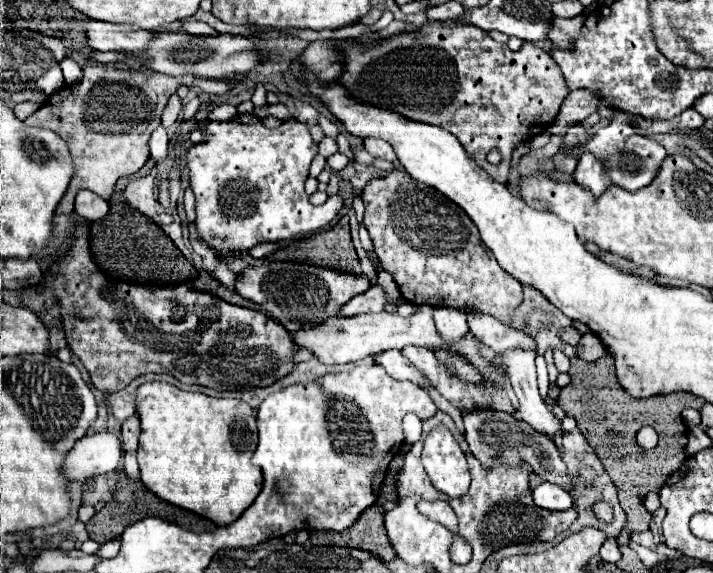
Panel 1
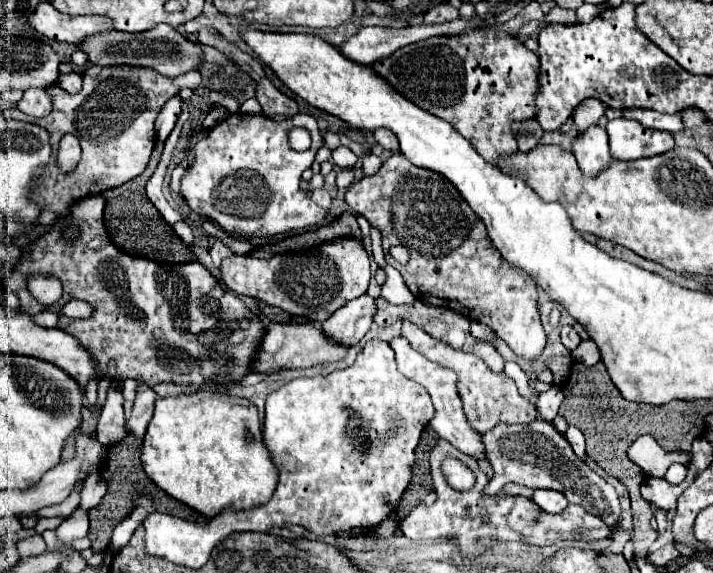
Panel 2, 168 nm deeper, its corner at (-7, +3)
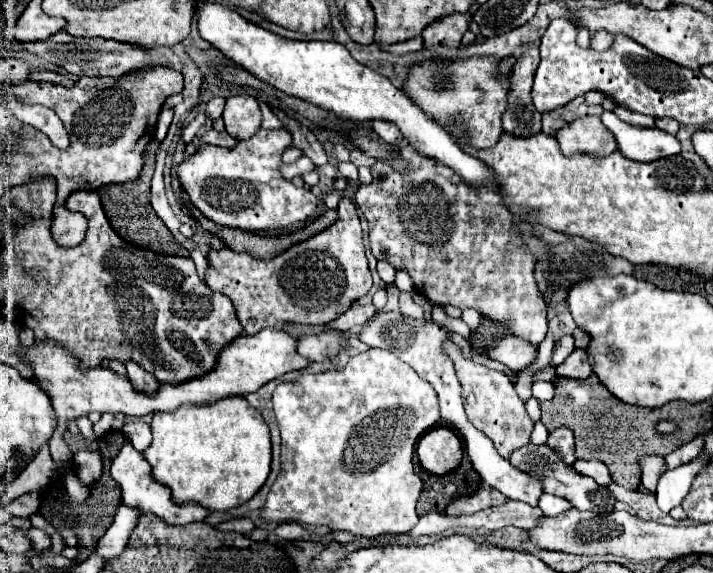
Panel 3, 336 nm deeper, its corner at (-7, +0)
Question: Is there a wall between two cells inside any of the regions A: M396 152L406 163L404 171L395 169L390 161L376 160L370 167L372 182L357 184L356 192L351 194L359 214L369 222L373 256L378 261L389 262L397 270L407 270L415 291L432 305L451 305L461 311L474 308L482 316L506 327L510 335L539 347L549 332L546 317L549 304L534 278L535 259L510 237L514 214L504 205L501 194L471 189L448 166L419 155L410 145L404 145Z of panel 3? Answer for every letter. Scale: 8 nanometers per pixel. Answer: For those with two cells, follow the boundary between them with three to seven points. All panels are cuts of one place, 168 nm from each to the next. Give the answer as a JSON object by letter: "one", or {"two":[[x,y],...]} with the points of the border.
{"A":"one"}

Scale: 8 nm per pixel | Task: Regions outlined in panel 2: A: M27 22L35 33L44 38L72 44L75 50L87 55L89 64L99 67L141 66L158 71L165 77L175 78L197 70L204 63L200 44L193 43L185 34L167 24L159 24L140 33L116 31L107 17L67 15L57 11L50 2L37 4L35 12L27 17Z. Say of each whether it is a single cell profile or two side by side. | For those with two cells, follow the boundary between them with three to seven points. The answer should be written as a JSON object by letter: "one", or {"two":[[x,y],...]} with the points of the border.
{"A":{"two":[[114,30],[92,32],[73,45]]}}

